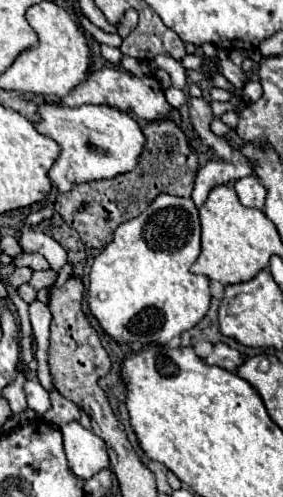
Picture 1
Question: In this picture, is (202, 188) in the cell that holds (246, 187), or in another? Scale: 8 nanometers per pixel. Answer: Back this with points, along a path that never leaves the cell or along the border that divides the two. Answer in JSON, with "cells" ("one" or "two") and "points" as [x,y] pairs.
{"cells":"two","points":[[233,185],[235,182],[237,182],[237,180],[241,180],[241,178],[246,178],[247,176],[255,175]]}

